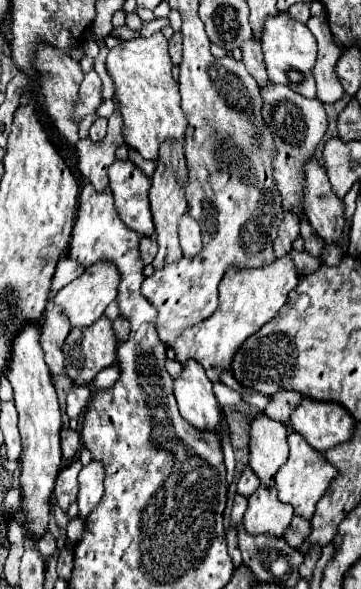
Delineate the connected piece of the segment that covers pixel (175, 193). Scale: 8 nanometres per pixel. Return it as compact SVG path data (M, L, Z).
M164 141L158 151L156 171L152 175L150 187L150 205L156 225L156 241L158 253L152 261L154 269L162 269L166 263L178 261L182 257L182 249L178 243L178 219L186 213L186 197L184 197L184 183L186 183L186 161L184 161L184 141Z

